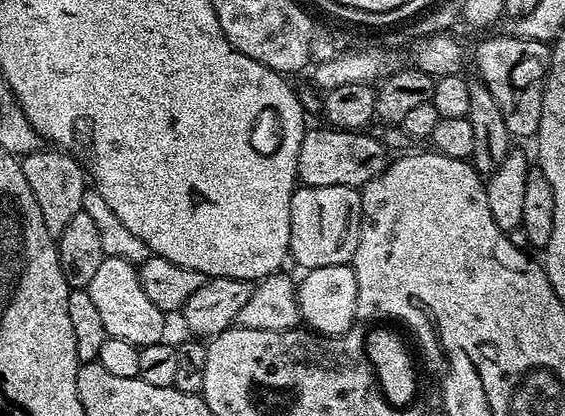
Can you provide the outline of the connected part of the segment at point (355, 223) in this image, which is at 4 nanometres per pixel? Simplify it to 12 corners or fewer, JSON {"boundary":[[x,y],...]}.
{"boundary":[[295,188],[289,256],[303,270],[350,265],[362,195]]}

